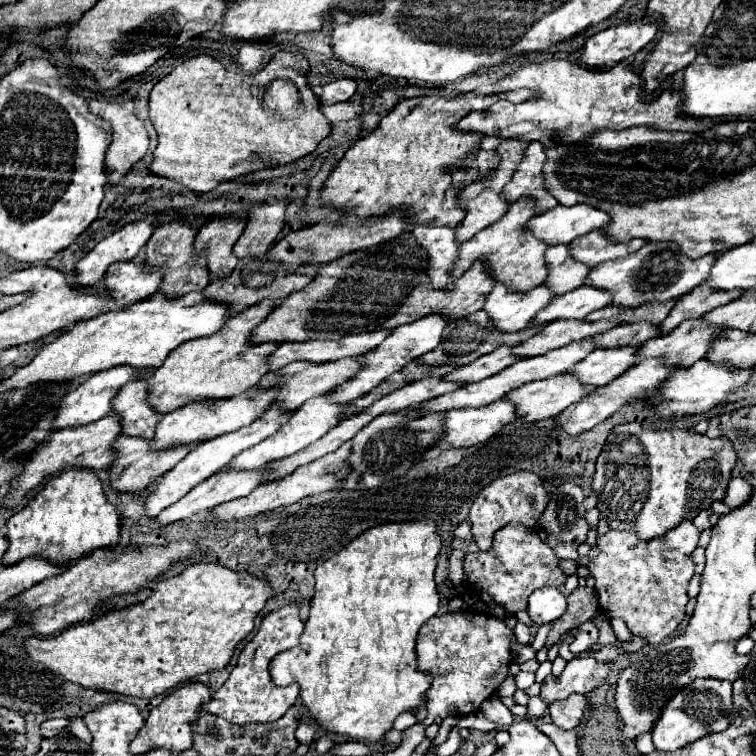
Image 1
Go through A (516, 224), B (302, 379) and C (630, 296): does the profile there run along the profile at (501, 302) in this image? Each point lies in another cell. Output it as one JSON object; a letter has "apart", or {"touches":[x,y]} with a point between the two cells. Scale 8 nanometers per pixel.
{"A":{"touches":[518,291]},"B":"apart","C":"apart"}

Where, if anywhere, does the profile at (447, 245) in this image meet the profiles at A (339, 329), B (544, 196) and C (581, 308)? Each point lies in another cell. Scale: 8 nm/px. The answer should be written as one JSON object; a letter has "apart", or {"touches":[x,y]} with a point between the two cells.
{"A":{"touches":[424,253]},"B":"apart","C":"apart"}

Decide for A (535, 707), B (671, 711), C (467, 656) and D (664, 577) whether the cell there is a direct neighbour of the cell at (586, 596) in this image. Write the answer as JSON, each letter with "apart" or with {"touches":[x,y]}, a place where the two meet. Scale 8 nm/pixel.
{"A":"apart","B":"apart","C":"apart","D":{"touches":[597,600]}}

